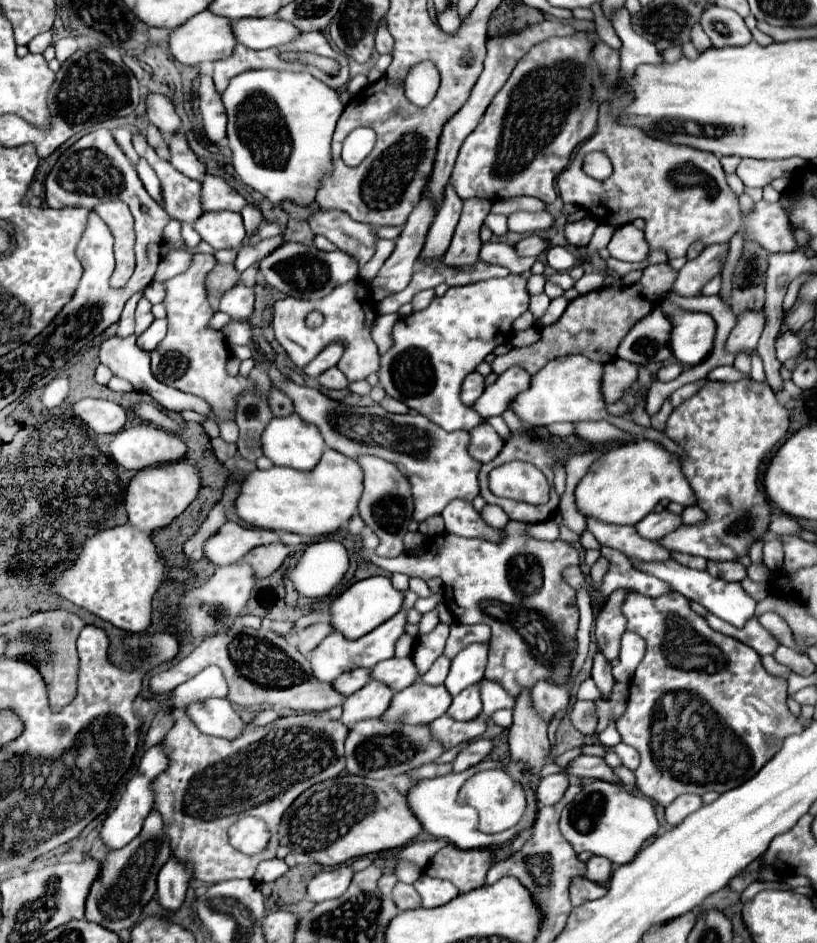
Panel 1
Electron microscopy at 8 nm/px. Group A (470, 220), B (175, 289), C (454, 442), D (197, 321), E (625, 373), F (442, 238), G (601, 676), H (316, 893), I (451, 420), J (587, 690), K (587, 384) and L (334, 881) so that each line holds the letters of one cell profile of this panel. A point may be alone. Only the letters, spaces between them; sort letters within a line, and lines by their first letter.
A
B D
C
E
F
G
H L
I
J
K

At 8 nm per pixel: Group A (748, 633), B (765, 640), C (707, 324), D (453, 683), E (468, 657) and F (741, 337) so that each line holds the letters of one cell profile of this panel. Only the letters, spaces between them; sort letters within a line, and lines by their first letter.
A B
C
D E
F

